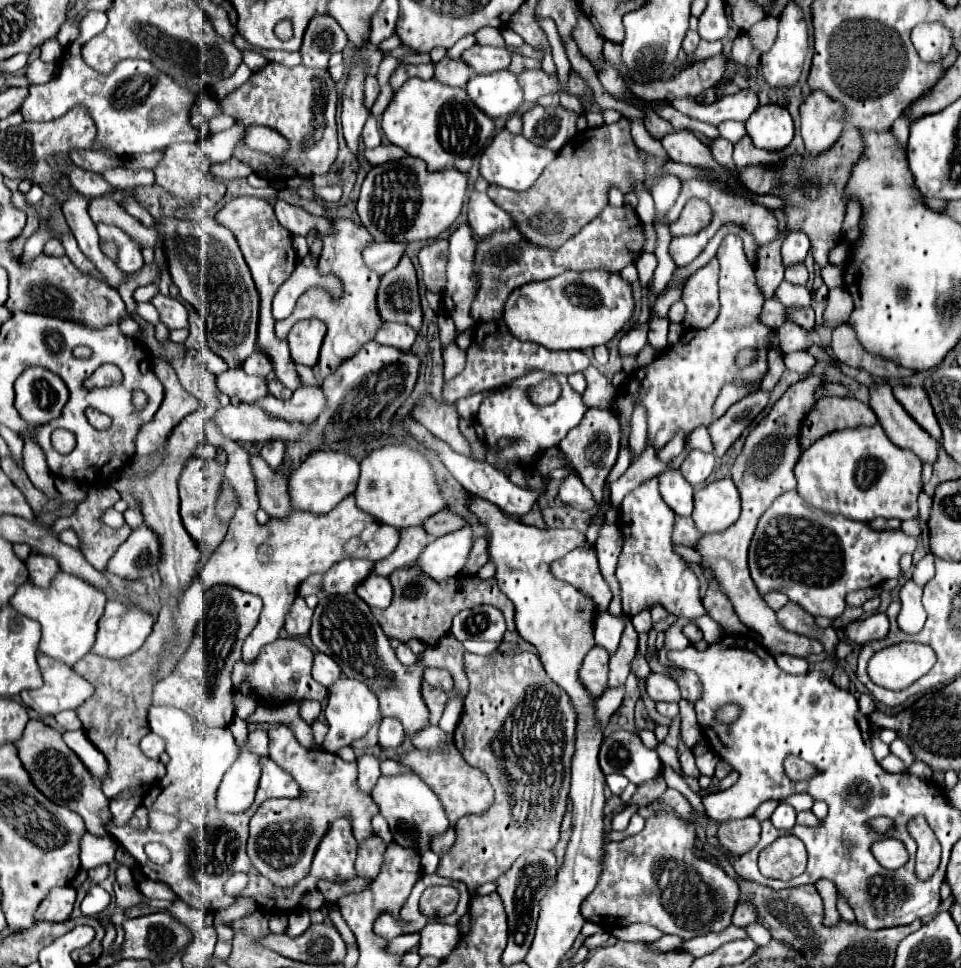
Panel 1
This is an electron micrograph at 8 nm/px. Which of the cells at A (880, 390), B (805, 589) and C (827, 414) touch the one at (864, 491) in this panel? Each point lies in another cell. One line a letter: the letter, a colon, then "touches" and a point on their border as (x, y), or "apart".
A: touches (899, 445)
B: touches (828, 512)
C: touches (839, 430)

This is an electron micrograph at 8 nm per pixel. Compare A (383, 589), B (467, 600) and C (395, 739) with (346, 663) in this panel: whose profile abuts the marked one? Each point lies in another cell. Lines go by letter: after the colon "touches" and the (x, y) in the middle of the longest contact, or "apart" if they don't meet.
A: touches (363, 599)
B: touches (379, 624)
C: touches (399, 720)

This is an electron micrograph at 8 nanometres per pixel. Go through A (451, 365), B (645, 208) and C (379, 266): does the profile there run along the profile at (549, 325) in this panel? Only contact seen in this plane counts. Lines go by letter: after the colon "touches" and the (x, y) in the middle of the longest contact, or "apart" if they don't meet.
A: apart
B: apart
C: apart

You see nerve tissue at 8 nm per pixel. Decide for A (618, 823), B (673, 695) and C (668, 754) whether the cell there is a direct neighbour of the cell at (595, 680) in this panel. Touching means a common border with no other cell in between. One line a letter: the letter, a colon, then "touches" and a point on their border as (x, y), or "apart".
A: apart
B: apart
C: apart

